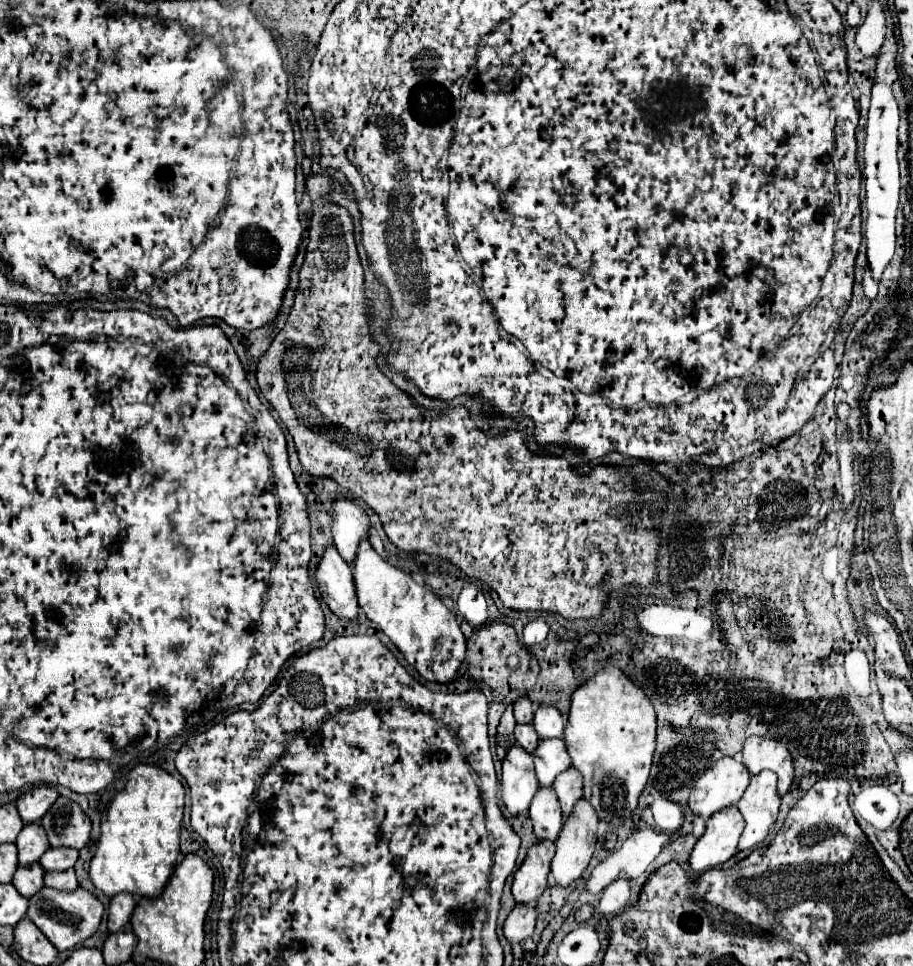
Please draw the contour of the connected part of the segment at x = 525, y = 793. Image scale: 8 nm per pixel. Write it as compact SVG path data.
M511 747L503 761L503 783L501 799L511 815L519 815L529 809L531 799L539 791L539 781L535 779L533 755L527 755L521 747Z

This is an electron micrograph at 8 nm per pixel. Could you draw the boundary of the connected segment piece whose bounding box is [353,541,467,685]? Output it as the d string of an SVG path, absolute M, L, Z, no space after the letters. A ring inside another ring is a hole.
M369 541L359 545L353 567L359 607L365 611L365 615L379 625L379 629L391 639L391 643L423 679L439 685L453 683L461 663L465 661L467 639L459 629L457 617L443 605L441 597L437 597L431 589L417 585L409 573L403 573L401 569L383 561L373 551Z

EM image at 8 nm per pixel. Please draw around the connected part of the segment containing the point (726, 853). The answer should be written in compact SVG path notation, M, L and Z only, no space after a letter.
M735 805L717 811L707 821L707 829L703 837L697 841L697 845L691 851L691 859L689 859L691 871L699 875L711 869L713 865L721 865L727 859L731 859L737 849L737 841L743 833L743 827L745 821Z

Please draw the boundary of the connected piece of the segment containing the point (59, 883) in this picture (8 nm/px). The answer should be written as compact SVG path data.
M65 871L65 873L45 873L45 885L57 891L77 891L79 883L75 877L75 871Z

